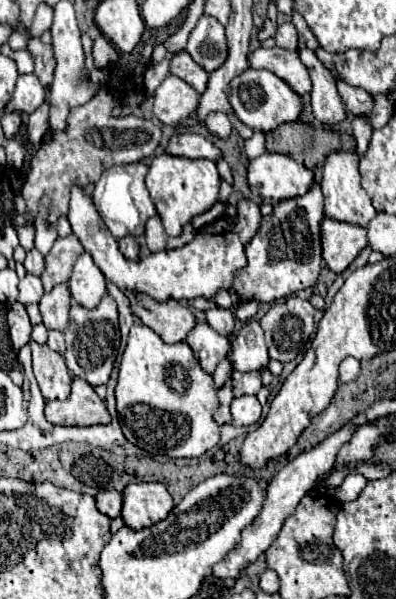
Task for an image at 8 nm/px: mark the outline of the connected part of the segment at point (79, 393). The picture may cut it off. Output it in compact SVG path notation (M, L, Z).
M75 377L71 395L65 401L49 401L45 405L45 417L53 425L107 425L111 421L105 403L97 397L93 387Z

